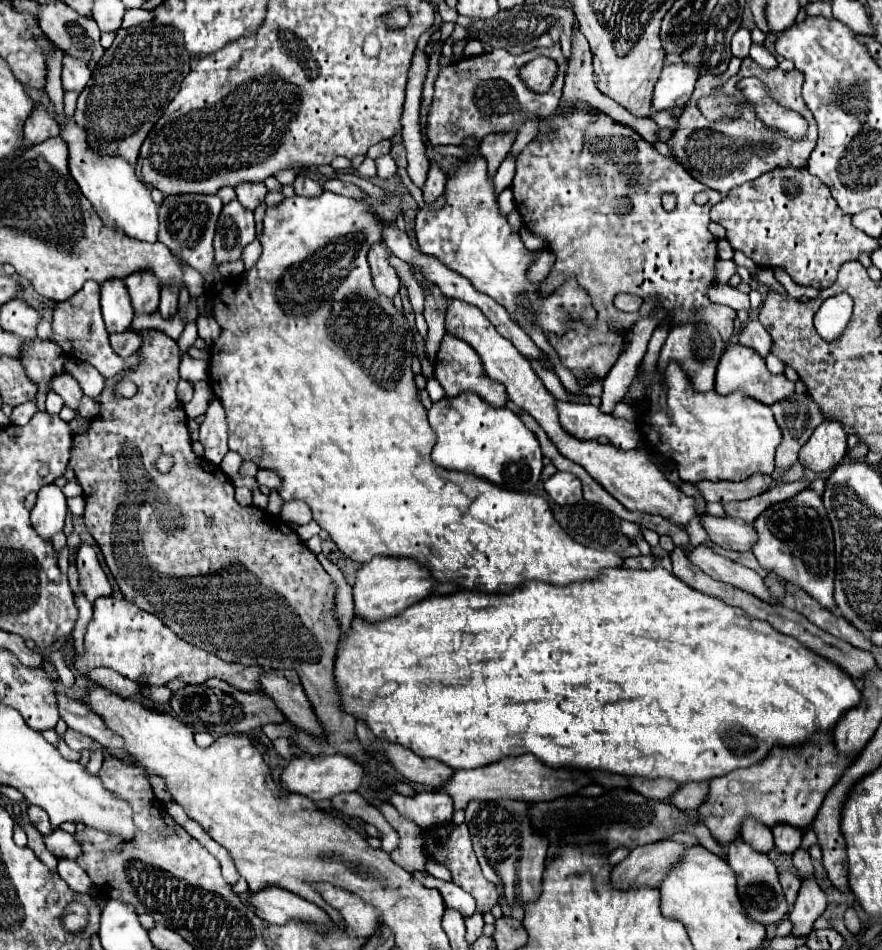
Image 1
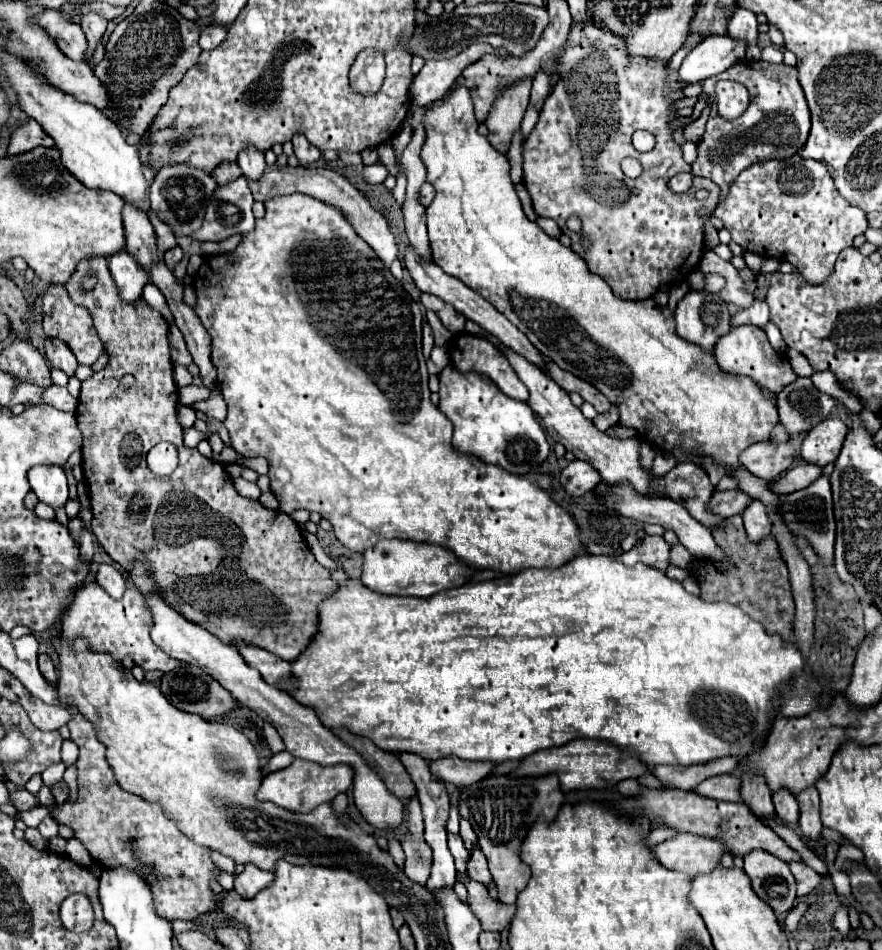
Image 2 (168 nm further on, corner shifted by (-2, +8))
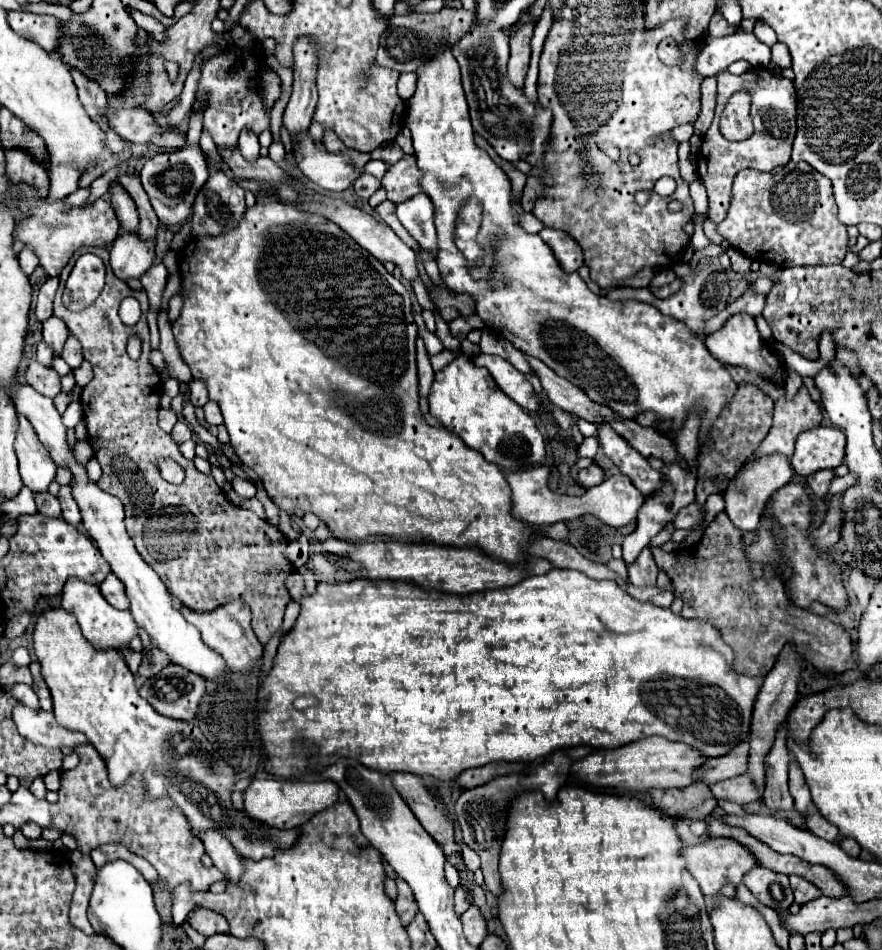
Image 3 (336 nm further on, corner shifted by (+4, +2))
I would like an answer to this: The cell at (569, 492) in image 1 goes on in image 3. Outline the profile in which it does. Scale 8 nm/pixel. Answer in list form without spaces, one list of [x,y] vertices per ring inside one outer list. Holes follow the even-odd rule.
[[[590,464],[584,470],[578,470],[578,484],[584,488],[592,488],[604,480],[604,470],[598,464]]]

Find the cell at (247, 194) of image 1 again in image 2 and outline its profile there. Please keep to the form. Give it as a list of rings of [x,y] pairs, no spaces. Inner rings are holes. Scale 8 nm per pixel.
[[[248,144],[248,146],[238,154],[238,164],[240,164],[244,176],[250,178],[250,180],[260,178],[262,172],[264,172],[264,168],[266,168],[262,150],[258,150],[258,148],[252,146],[252,144]]]

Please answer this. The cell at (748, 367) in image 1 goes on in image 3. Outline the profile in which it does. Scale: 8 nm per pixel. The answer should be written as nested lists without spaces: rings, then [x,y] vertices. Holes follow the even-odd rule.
[[[736,314],[732,316],[724,328],[712,332],[706,336],[706,348],[710,350],[710,354],[728,366],[738,366],[744,368],[748,372],[758,374],[764,380],[770,380],[772,384],[776,384],[778,388],[784,386],[784,366],[778,360],[778,356],[774,356],[774,352],[770,348],[766,348],[766,342],[760,338],[756,322],[748,316],[748,314]]]

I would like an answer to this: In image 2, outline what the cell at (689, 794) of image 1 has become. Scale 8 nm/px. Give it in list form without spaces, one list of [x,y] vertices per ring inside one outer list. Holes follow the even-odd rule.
[[[720,774],[704,780],[696,792],[706,798],[716,798],[716,800],[730,800],[738,802],[740,800],[740,778],[734,774]]]

